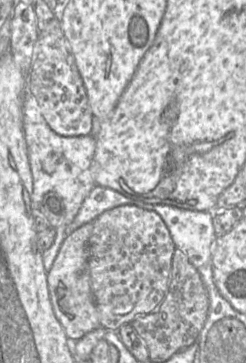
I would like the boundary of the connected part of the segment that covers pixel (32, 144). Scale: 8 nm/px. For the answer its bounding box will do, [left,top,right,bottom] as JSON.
[23,85,96,273]

